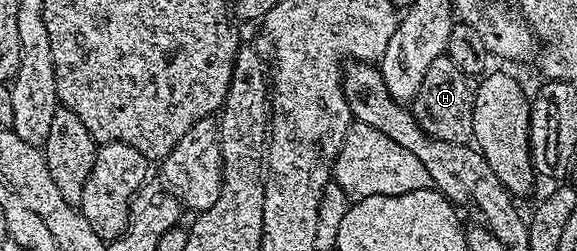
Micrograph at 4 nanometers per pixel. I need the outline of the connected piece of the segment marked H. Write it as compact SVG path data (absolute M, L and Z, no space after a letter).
M441 56L433 59L429 71L425 71L425 80L421 82L419 96L413 102L415 120L419 126L435 141L471 145L473 131L473 103L479 86L476 78L470 77L453 59Z

